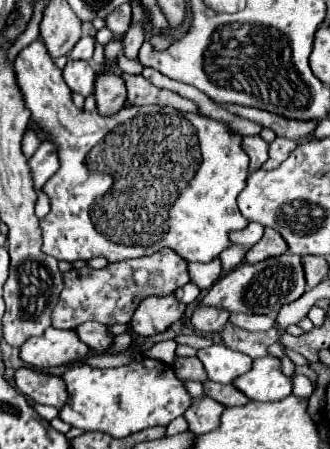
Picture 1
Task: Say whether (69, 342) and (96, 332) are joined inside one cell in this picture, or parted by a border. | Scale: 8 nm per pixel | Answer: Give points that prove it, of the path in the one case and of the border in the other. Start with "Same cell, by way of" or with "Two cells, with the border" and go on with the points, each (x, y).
Two cells, with the border (74, 330), (74, 332), (76, 332), (76, 334), (78, 334), (78, 336), (81, 338), (81, 341), (84, 341), (89, 347), (91, 347), (93, 352)

